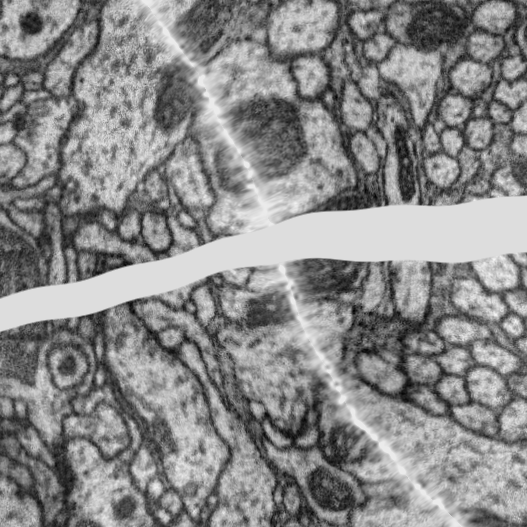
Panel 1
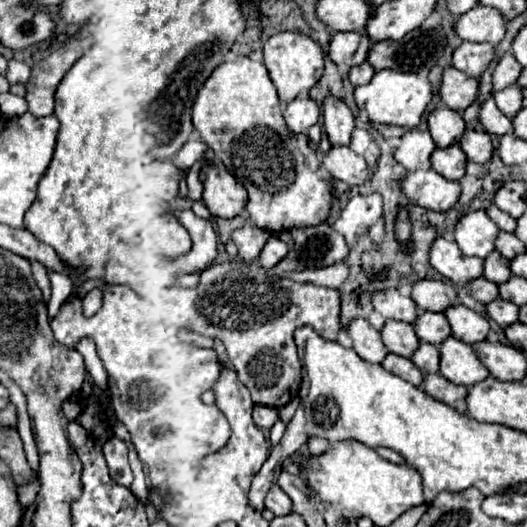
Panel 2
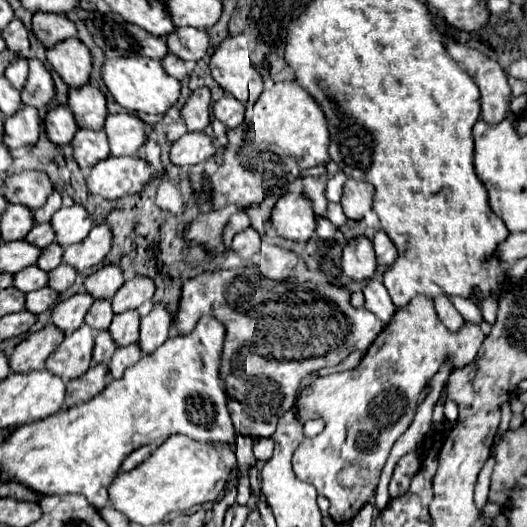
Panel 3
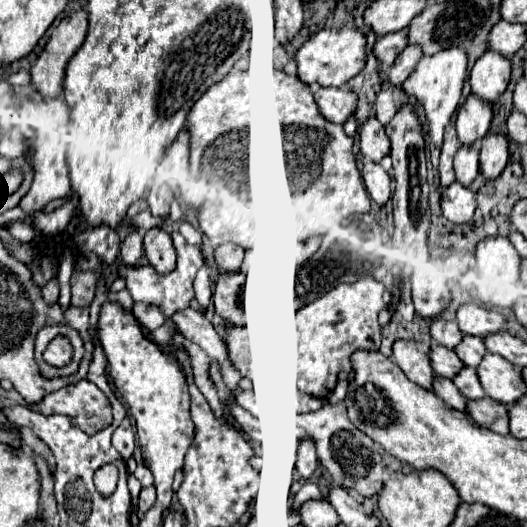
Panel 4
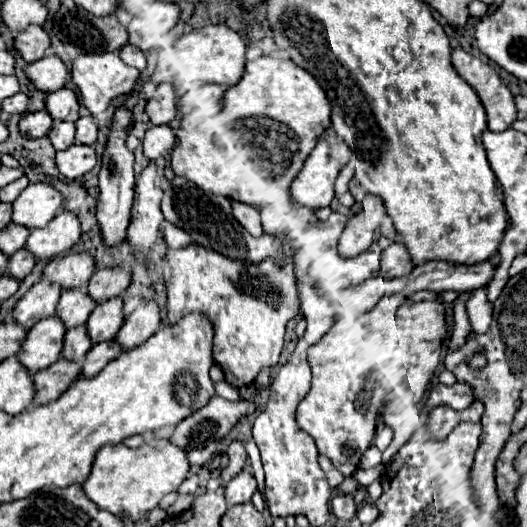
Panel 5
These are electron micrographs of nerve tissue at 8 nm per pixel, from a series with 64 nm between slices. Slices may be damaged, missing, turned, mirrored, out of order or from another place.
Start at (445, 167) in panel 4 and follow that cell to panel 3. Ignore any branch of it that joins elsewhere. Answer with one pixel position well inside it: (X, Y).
(125, 134)

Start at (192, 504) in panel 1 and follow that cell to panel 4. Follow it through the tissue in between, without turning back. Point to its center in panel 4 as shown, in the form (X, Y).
(150, 380)

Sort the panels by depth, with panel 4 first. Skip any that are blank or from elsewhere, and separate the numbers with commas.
4, 1, 5, 2, 3

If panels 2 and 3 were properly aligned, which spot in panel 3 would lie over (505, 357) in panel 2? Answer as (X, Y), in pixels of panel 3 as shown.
(27, 348)

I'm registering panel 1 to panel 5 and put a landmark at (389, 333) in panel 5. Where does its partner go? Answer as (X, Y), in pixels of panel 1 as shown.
(136, 356)

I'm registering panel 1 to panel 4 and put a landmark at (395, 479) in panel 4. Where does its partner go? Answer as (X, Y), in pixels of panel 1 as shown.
(381, 509)

